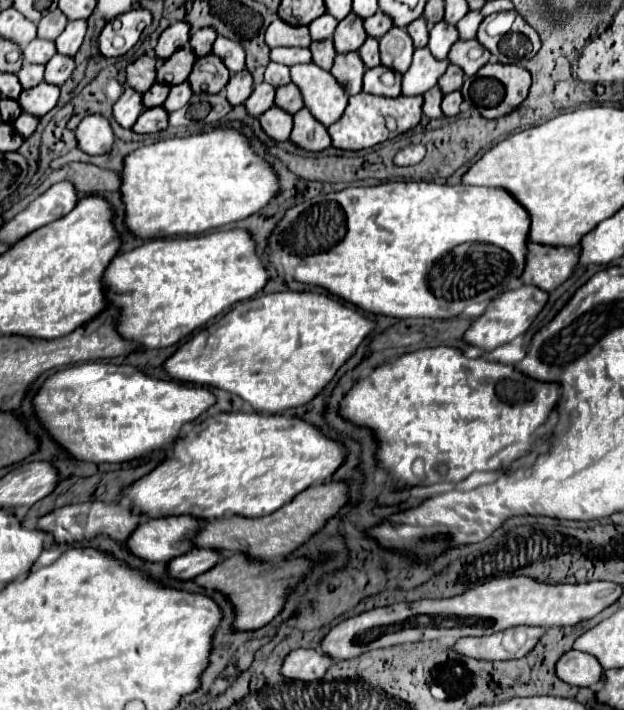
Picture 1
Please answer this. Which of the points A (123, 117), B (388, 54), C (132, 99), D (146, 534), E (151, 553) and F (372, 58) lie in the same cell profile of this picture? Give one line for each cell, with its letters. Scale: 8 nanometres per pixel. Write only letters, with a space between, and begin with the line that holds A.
A C
B
D E
F

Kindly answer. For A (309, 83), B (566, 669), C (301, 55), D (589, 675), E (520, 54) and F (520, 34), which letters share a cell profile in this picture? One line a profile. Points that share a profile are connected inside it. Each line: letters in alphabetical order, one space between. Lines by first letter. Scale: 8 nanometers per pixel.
A
B D
C
E F

